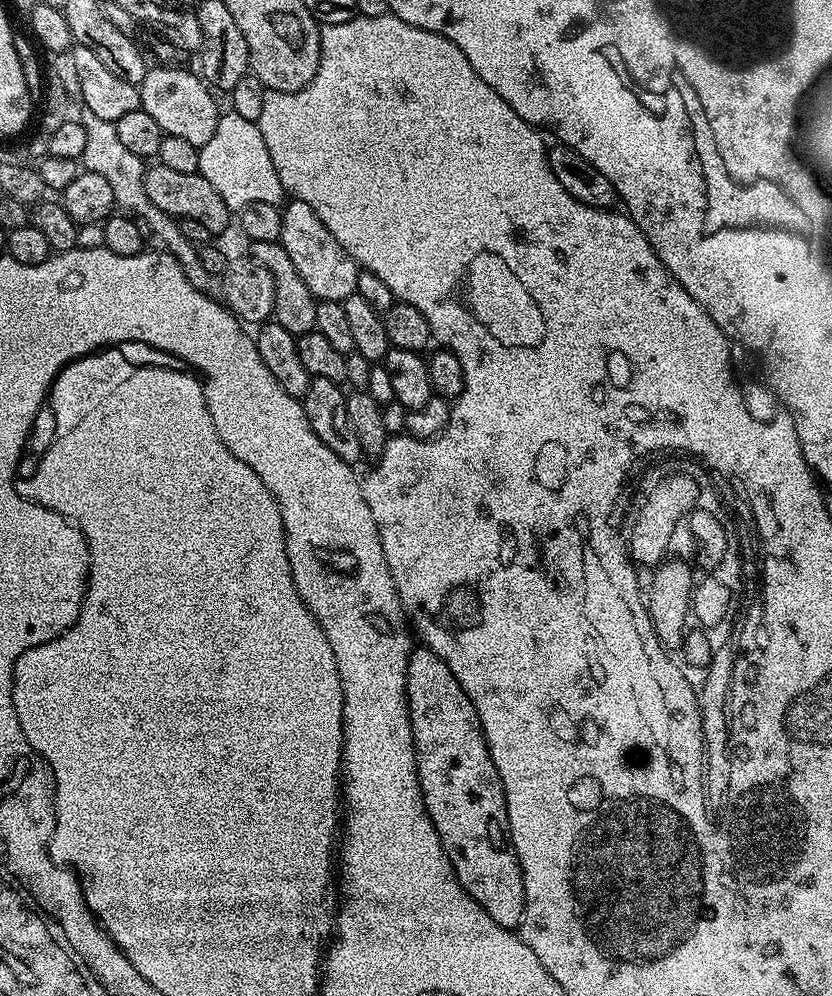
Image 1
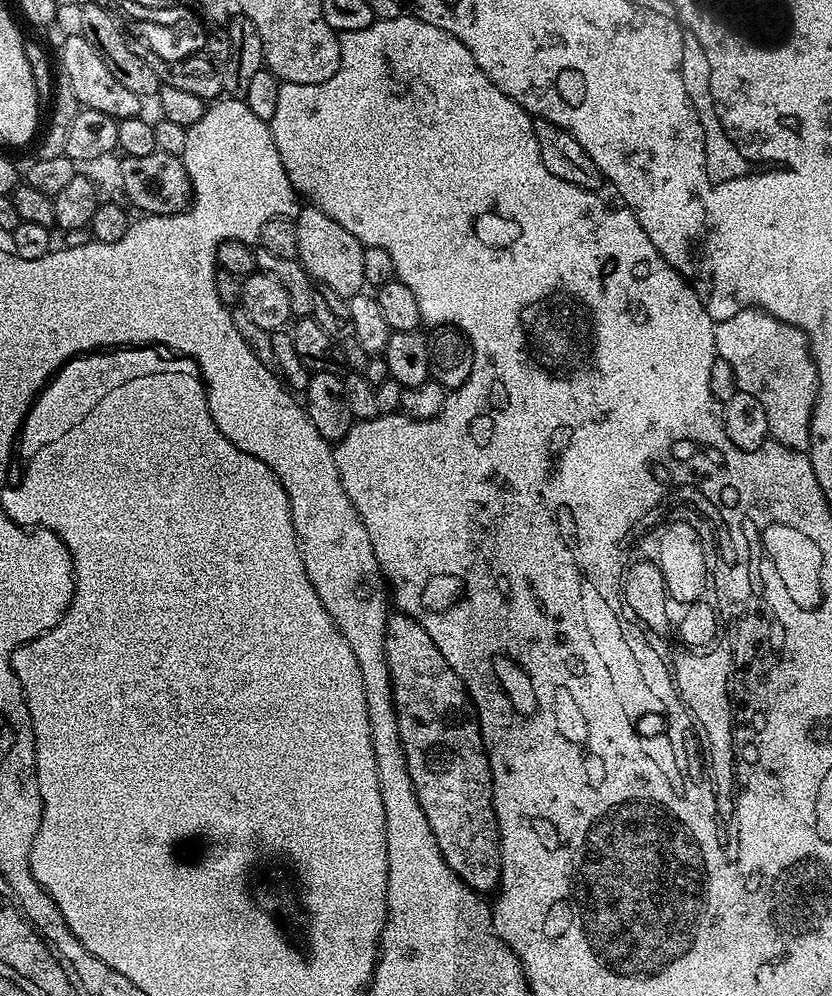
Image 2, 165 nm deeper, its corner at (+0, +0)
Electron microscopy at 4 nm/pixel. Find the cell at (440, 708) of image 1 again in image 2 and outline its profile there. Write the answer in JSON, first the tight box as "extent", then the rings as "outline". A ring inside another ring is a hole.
{"extent":[386,610,500,894],"outline":[[[399,610],[393,611],[386,622],[386,662],[392,679],[394,710],[398,718],[398,734],[406,754],[410,782],[418,794],[418,802],[434,830],[442,858],[458,874],[467,888],[481,894],[495,893],[500,883],[500,831],[496,825],[496,811],[492,801],[492,771],[484,739],[480,733],[480,720],[464,683],[450,670],[450,662],[442,658],[442,650],[434,646],[434,638],[422,630],[414,618]]]}

